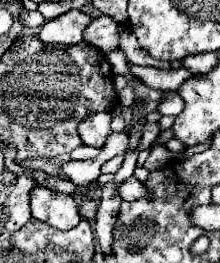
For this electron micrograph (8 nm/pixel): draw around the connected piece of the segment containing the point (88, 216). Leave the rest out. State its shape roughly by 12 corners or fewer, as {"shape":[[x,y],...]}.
{"shape":[[87,198],[79,206],[79,214],[85,220],[97,216],[99,202]]}

